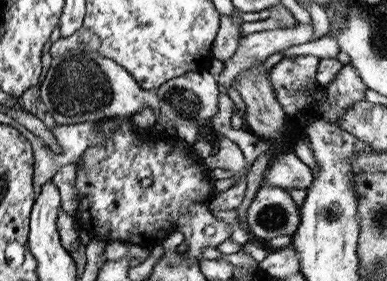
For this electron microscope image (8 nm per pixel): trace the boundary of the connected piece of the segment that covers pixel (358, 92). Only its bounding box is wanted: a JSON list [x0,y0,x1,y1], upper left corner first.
[320,65,364,123]

